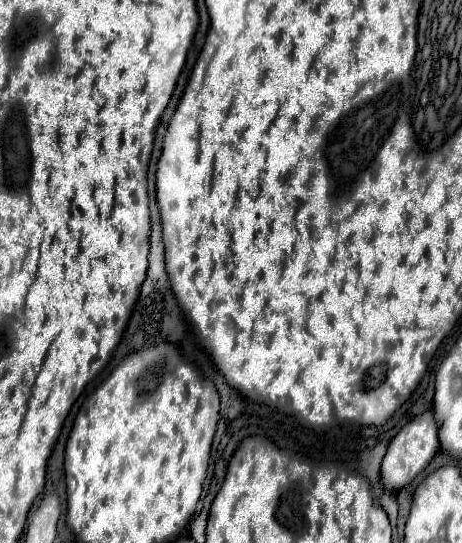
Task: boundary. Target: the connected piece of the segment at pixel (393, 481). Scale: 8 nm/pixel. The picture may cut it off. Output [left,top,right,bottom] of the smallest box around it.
[381,411,441,491]

